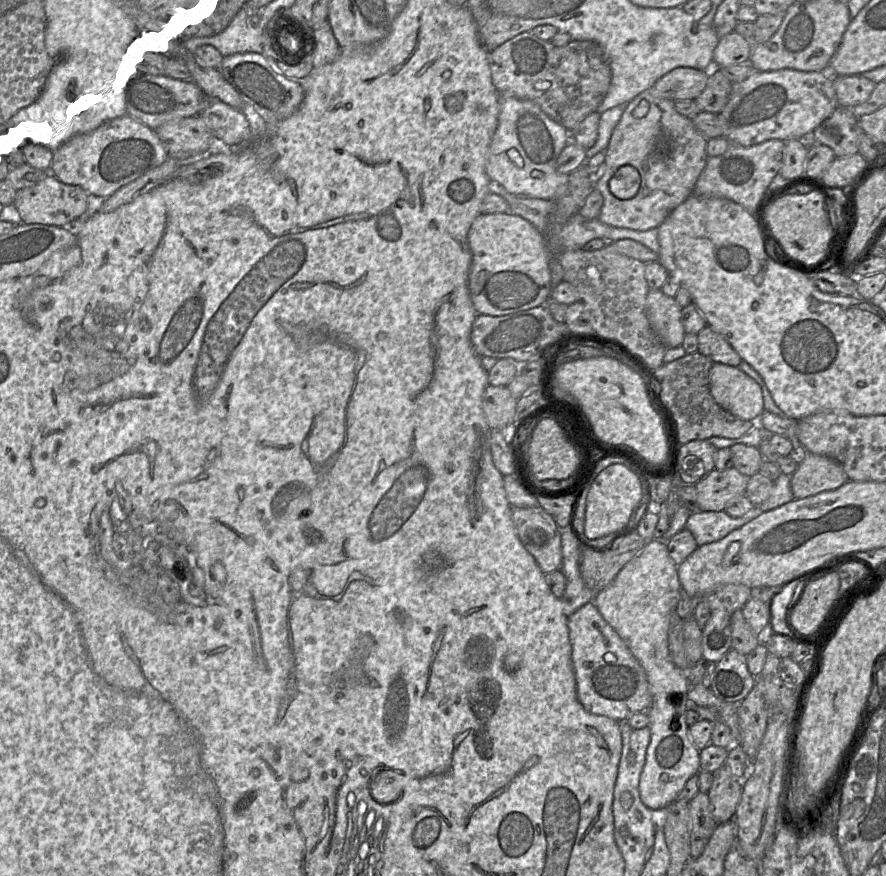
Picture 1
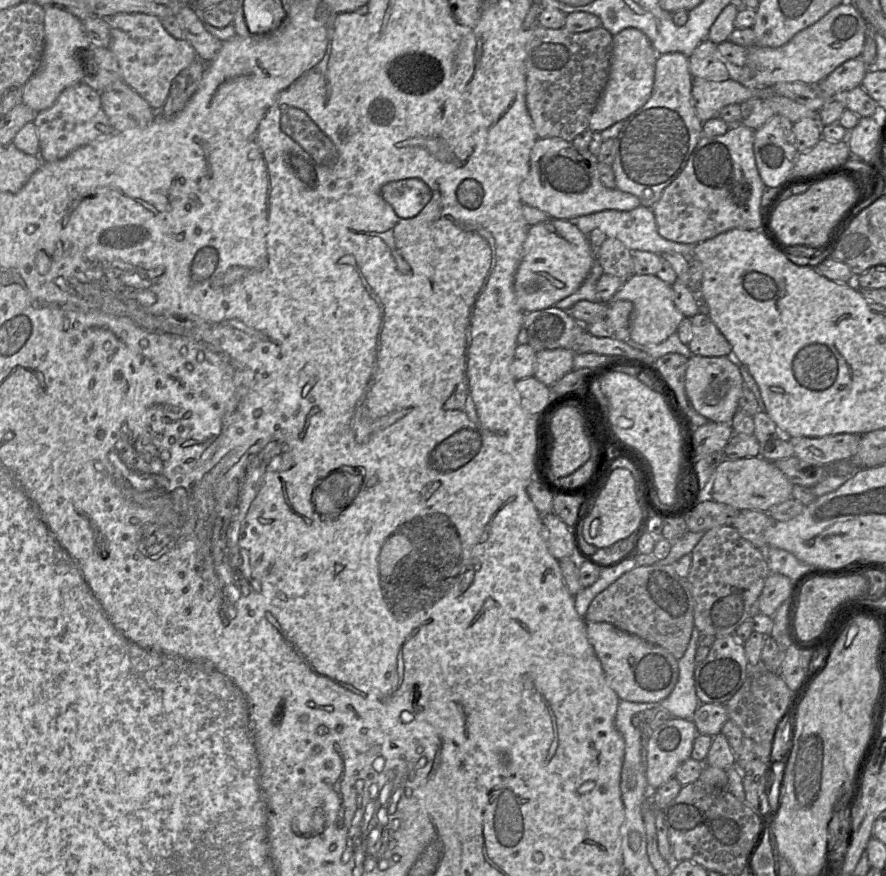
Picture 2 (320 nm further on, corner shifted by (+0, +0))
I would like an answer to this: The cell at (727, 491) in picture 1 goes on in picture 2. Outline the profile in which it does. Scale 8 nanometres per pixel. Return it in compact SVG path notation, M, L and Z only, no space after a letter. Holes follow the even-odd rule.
M761 456L723 460L713 474L711 499L727 504L739 511L766 512L771 506L793 498L793 486L794 484L775 466L774 462Z

